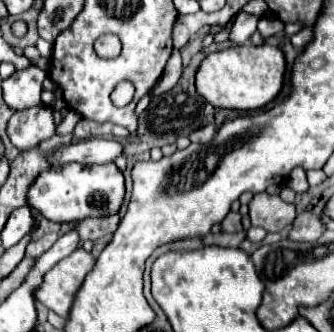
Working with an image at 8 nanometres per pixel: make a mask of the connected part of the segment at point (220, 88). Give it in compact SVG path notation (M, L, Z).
M235 45L217 53L211 53L203 59L195 83L201 97L205 97L213 107L219 109L237 109L237 111L255 111L269 105L283 89L285 77L285 55L279 47L273 45Z

